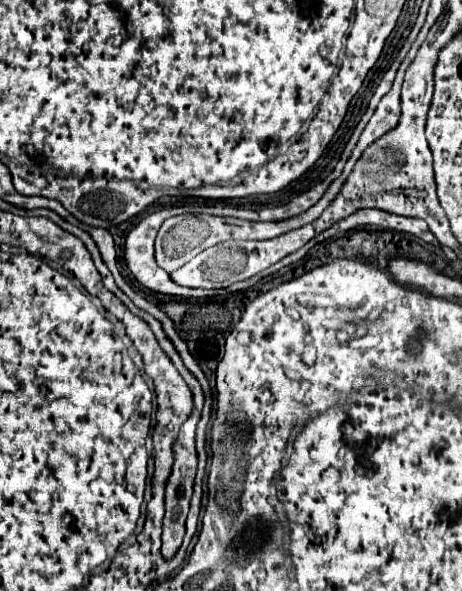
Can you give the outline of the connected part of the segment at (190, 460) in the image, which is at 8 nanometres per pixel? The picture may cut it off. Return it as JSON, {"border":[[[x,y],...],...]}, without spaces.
{"border":[[[159,336],[159,342],[161,342],[161,348],[169,354],[169,358],[173,360],[175,368],[181,372],[181,376],[185,378],[185,382],[191,386],[193,394],[195,394],[195,408],[189,416],[189,420],[181,426],[181,434],[179,434],[179,440],[175,444],[175,464],[173,464],[173,472],[169,476],[169,482],[167,482],[167,488],[165,488],[165,520],[163,520],[163,546],[161,546],[161,554],[165,560],[171,560],[181,542],[183,542],[183,534],[185,534],[185,518],[187,518],[187,512],[189,512],[189,502],[191,502],[191,496],[193,496],[193,480],[195,480],[195,472],[197,472],[197,450],[195,450],[195,430],[197,430],[197,422],[201,418],[201,410],[203,410],[203,402],[205,402],[205,396],[203,396],[203,390],[201,390],[201,384],[199,380],[195,378],[195,374],[183,364],[177,348],[173,346],[171,340],[167,340],[165,336]]]}

